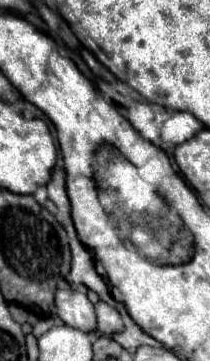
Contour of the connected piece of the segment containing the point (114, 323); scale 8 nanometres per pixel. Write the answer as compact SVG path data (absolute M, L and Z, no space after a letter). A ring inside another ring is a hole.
M101 300L95 304L95 316L97 316L97 330L105 336L119 332L121 326L123 326L121 316Z

